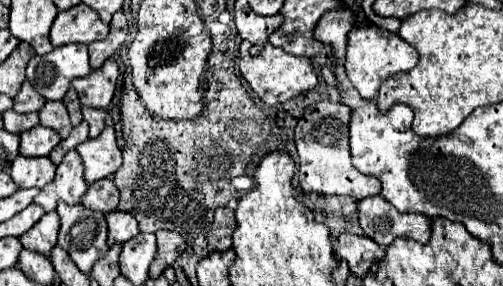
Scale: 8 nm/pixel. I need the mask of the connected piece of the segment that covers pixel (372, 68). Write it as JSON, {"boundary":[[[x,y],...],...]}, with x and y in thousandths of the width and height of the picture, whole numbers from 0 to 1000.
{"boundary":[[[744,84],[712,91],[696,105],[692,119],[692,182],[688,182],[688,259],[700,287],[700,301],[724,336],[728,350],[744,350],[755,294],[791,252],[811,252],[831,224],[831,182],[803,140],[795,140],[791,119],[767,119],[763,98],[751,98]]]}

